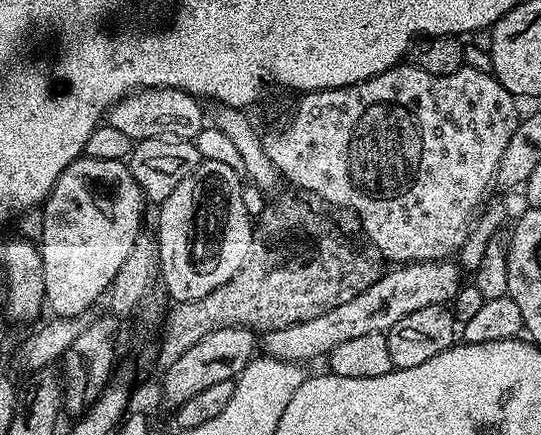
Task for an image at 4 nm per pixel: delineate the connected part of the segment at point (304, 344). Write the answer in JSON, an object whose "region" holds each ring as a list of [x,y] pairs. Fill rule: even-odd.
{"region":[[[455,260],[446,261],[414,261],[410,265],[396,265],[389,273],[381,272],[376,282],[364,285],[357,297],[341,300],[338,307],[318,315],[308,322],[294,323],[280,330],[270,330],[259,338],[258,345],[269,357],[277,357],[279,361],[295,361],[309,363],[315,357],[327,358],[328,354],[338,347],[338,343],[346,343],[346,339],[358,339],[362,335],[375,333],[387,334],[398,319],[406,319],[410,311],[422,311],[422,307],[431,305],[447,306],[456,292],[460,290],[462,278],[461,266]]]}

